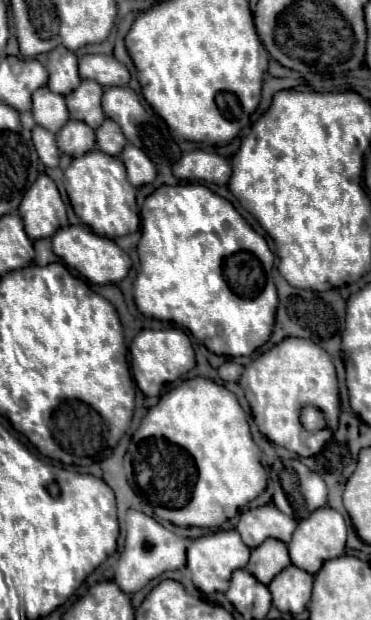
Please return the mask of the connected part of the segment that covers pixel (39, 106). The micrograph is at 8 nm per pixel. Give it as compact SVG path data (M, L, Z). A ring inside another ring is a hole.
M39 88L33 92L33 108L31 108L35 124L47 128L49 132L59 132L69 120L69 112L65 106L65 98L49 92L49 88Z

